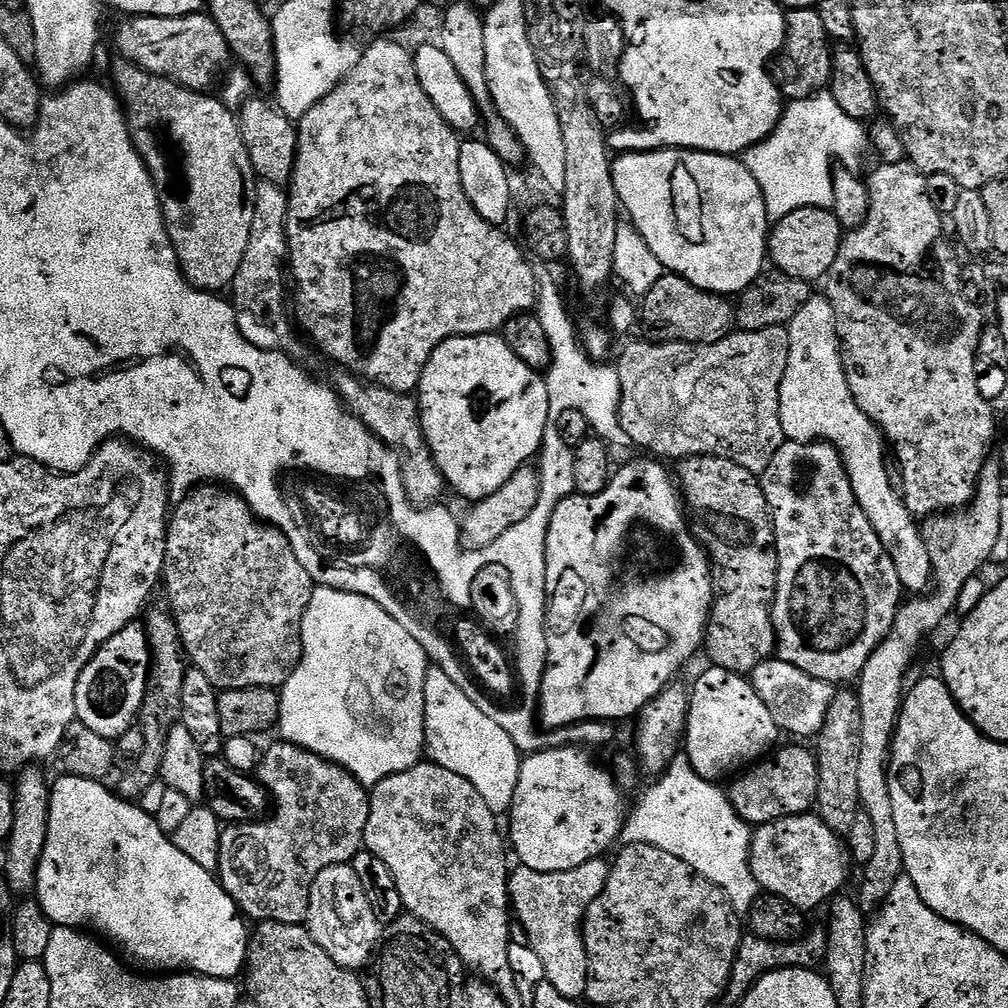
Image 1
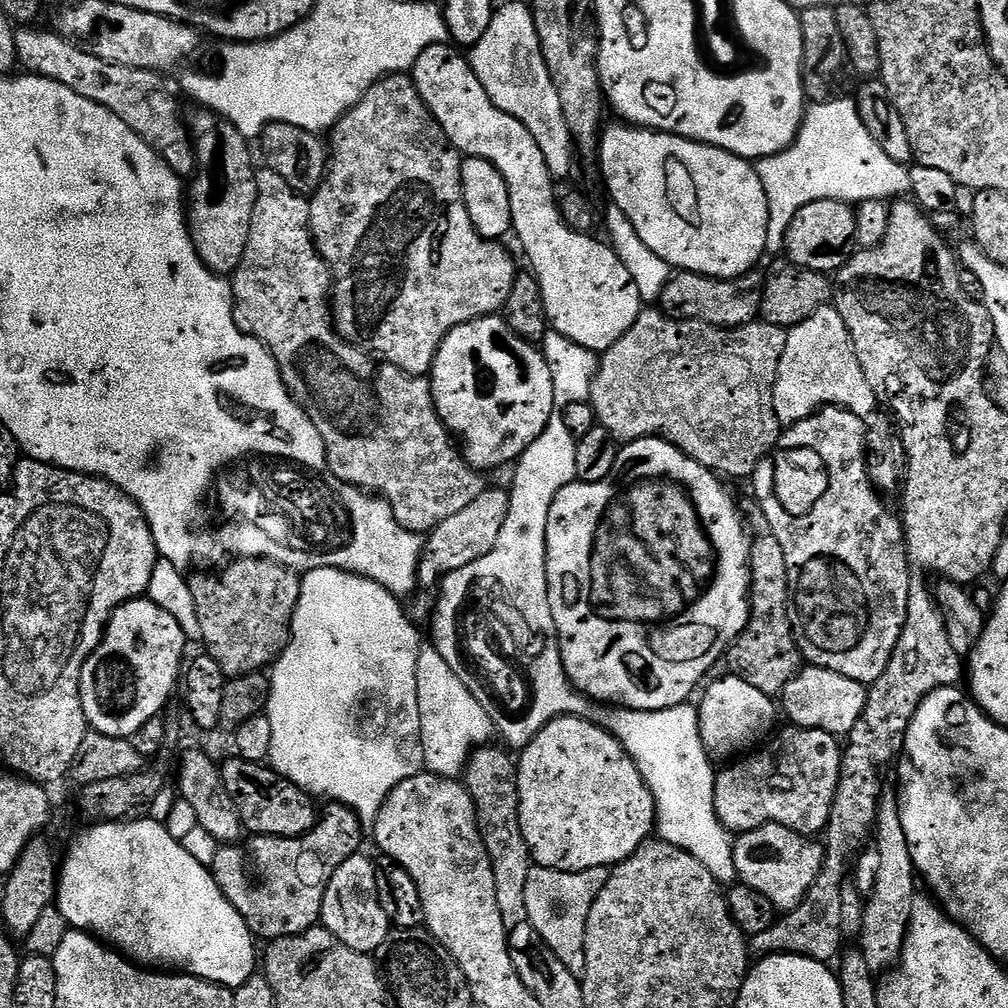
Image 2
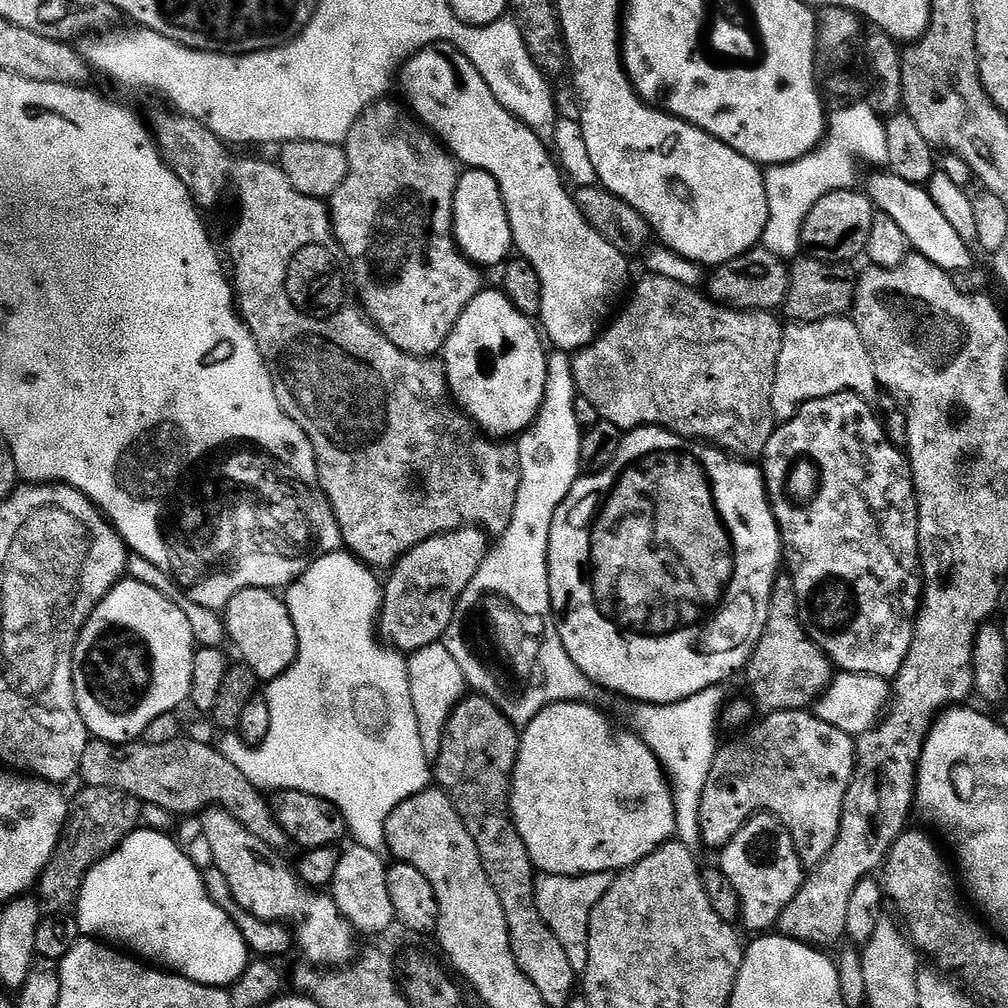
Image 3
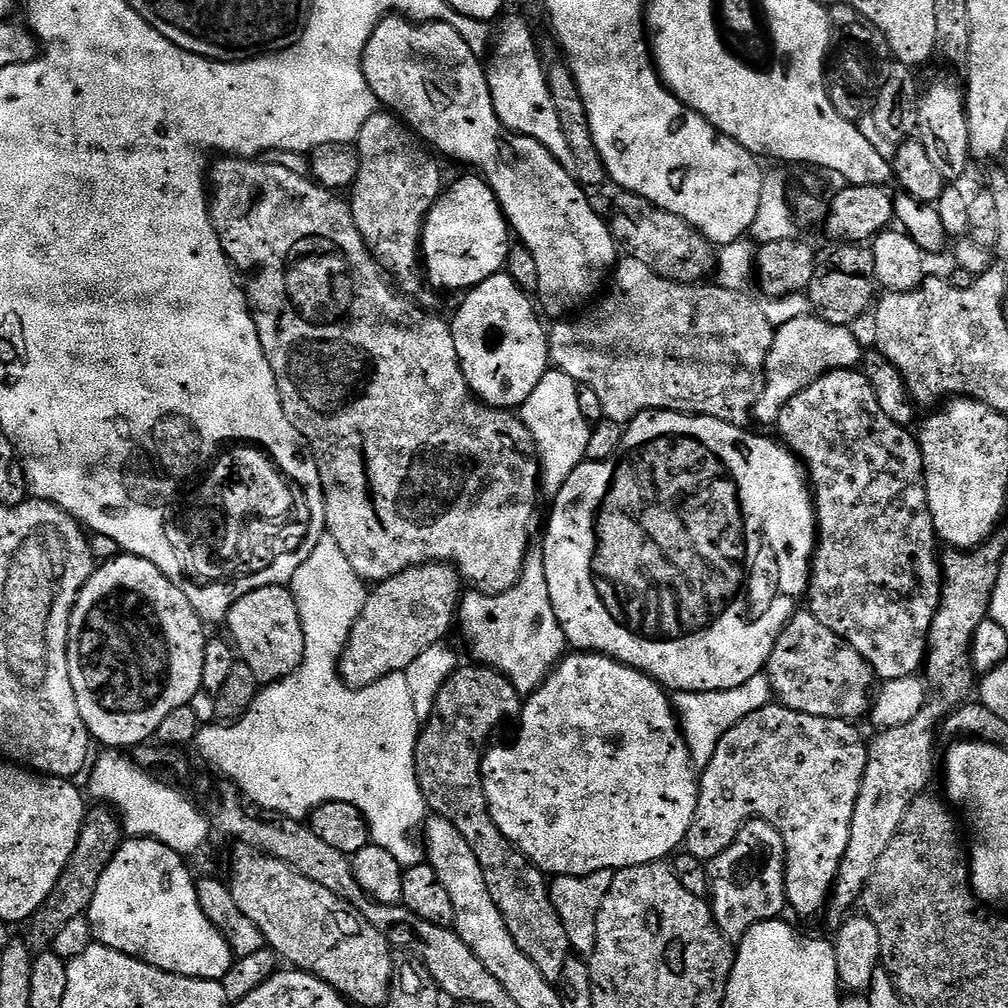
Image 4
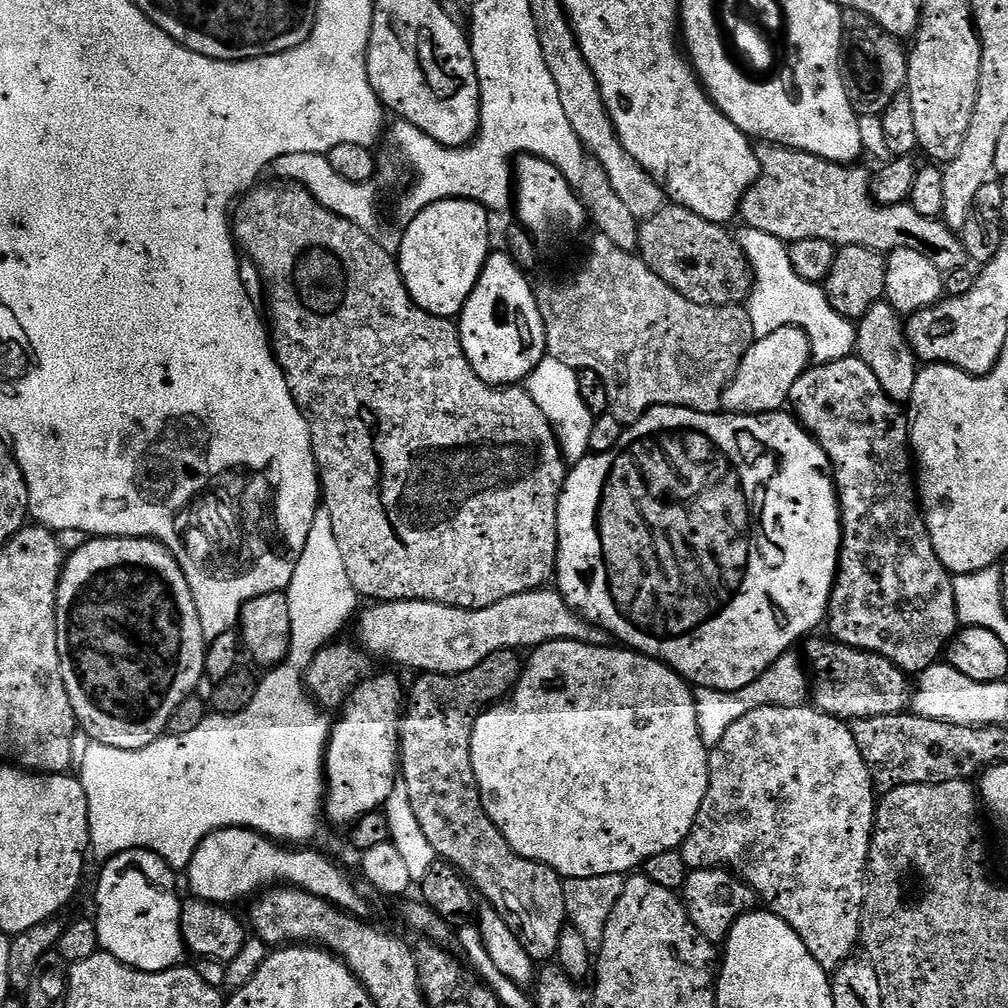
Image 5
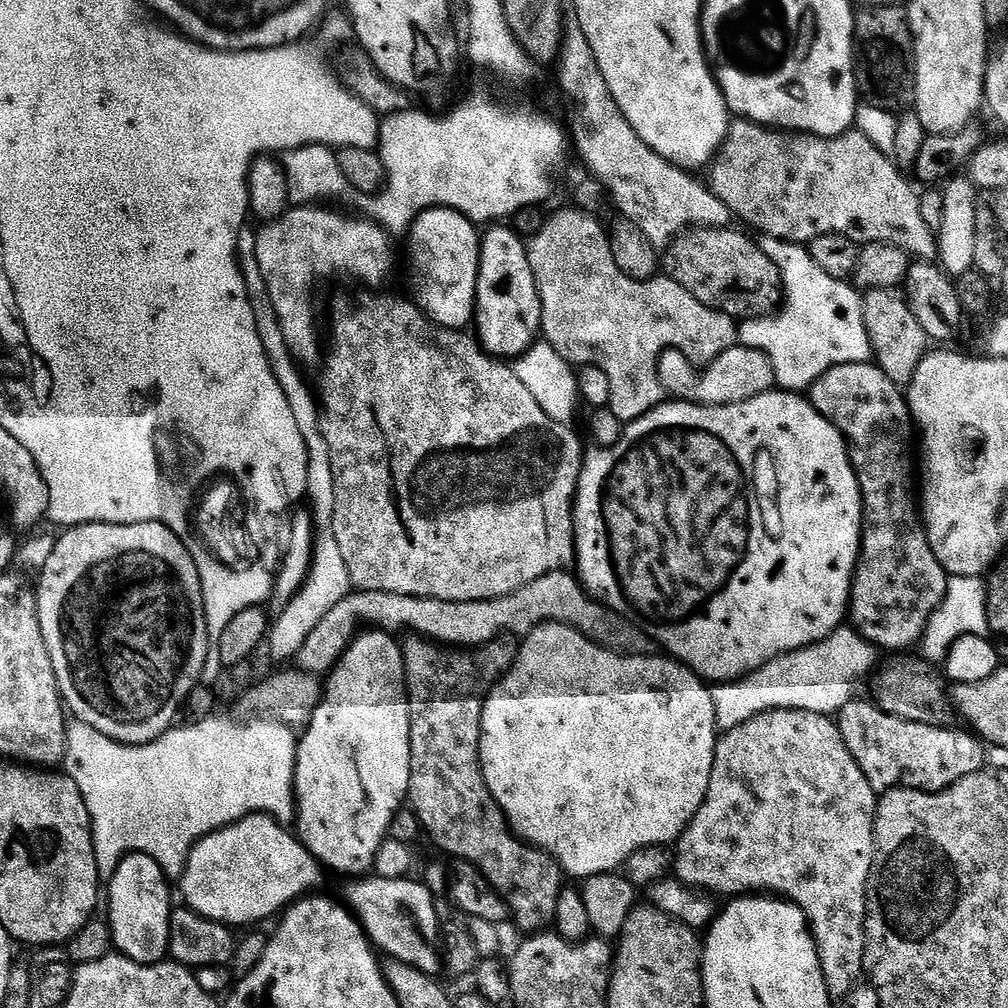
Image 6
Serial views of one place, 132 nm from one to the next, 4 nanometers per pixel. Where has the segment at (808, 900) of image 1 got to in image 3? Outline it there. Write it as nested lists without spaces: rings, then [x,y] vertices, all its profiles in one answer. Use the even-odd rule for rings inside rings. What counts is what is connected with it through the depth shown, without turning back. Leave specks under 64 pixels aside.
[[[768,812],[751,816],[719,856],[718,867],[726,878],[730,878],[730,886],[734,886],[738,894],[739,923],[744,924],[743,931],[764,934],[775,929],[780,923],[782,910],[794,902],[806,879],[804,863],[800,861],[790,834],[780,825],[780,819]]]

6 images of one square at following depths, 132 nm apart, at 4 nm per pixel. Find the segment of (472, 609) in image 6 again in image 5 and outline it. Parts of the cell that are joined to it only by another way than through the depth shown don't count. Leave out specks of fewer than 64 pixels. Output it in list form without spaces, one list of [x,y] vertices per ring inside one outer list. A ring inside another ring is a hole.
[[[545,586],[535,588],[532,592],[514,594],[494,606],[486,606],[478,610],[466,610],[455,608],[445,604],[435,604],[429,600],[390,600],[376,602],[359,613],[356,624],[356,636],[359,647],[365,653],[376,656],[389,656],[396,664],[404,668],[413,668],[413,673],[423,674],[433,672],[443,676],[456,676],[466,670],[474,670],[478,662],[482,662],[490,654],[495,652],[507,652],[509,650],[535,650],[542,644],[549,644],[555,640],[573,640],[590,646],[607,648],[613,643],[613,638],[606,630],[602,630],[597,624],[591,624],[564,601],[559,591]]]

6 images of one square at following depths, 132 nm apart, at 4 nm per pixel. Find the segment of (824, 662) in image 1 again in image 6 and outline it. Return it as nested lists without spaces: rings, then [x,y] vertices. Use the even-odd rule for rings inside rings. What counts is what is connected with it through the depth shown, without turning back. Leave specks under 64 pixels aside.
[[[869,362],[834,366],[812,383],[810,399],[812,405],[846,437],[852,469],[856,471],[864,499],[864,535],[860,562],[852,580],[851,627],[883,651],[885,648],[888,652],[904,652],[915,644],[917,647],[924,639],[932,615],[948,597],[950,577],[930,546],[928,530],[921,516],[922,508],[918,503],[918,484],[912,481],[912,475],[918,472],[918,460],[912,457],[914,421],[905,393],[879,366]]]

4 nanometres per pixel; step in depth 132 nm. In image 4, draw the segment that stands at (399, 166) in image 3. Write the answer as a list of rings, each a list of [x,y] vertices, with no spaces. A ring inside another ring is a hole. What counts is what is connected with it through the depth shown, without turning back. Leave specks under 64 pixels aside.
[[[377,110],[368,118],[354,143],[360,155],[358,178],[350,189],[354,226],[358,226],[358,234],[362,234],[372,257],[396,287],[405,296],[416,298],[426,288],[420,251],[424,220],[442,191],[437,157],[403,120],[388,110]]]

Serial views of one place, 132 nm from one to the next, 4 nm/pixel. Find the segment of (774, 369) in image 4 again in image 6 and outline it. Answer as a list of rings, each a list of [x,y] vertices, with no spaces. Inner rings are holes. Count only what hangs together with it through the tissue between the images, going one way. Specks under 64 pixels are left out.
[[[735,346],[723,352],[717,360],[707,365],[704,372],[696,372],[697,365],[682,352],[669,351],[660,358],[660,384],[669,397],[680,402],[694,404],[737,404],[746,402],[763,392],[771,392],[774,388],[772,364],[768,357],[758,350]]]

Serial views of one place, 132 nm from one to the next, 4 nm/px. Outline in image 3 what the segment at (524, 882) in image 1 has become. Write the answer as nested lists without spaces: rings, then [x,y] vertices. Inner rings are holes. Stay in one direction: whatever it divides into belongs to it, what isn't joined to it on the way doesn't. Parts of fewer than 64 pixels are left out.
[[[595,872],[585,876],[549,876],[537,875],[536,878],[536,905],[538,914],[554,930],[554,938],[562,945],[562,951],[570,966],[574,966],[577,974],[583,974],[590,962],[590,914],[592,908],[598,906],[602,894],[610,890],[613,873]]]

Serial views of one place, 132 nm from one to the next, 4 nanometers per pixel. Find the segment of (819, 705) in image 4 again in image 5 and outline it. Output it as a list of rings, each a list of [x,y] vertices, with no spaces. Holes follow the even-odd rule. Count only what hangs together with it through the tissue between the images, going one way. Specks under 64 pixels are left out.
[[[831,638],[816,639],[809,639],[803,645],[803,659],[810,673],[810,700],[817,710],[845,722],[899,716],[909,711],[914,691],[909,673],[873,652],[837,644]]]

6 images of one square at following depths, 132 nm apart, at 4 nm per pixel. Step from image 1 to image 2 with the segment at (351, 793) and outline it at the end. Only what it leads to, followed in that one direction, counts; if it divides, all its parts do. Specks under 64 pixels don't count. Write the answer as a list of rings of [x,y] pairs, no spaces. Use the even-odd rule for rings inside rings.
[[[335,802],[327,805],[328,809],[319,813],[316,825],[304,836],[300,837],[272,837],[272,836],[257,836],[253,835],[248,841],[248,860],[244,857],[244,852],[240,846],[220,846],[217,854],[214,857],[214,862],[210,869],[213,878],[216,879],[216,884],[222,890],[222,894],[230,902],[230,906],[234,906],[234,910],[238,910],[238,914],[242,914],[242,918],[246,922],[246,926],[252,931],[253,937],[259,938],[264,942],[271,942],[278,938],[286,938],[287,936],[297,936],[306,930],[317,927],[320,924],[320,915],[322,914],[322,902],[326,894],[326,886],[330,882],[330,878],[334,874],[334,870],[338,870],[338,866],[342,866],[342,862],[346,862],[346,858],[357,855],[361,851],[360,843],[364,840],[365,825],[360,823],[360,819],[356,816],[352,809],[347,808],[344,804]]]

